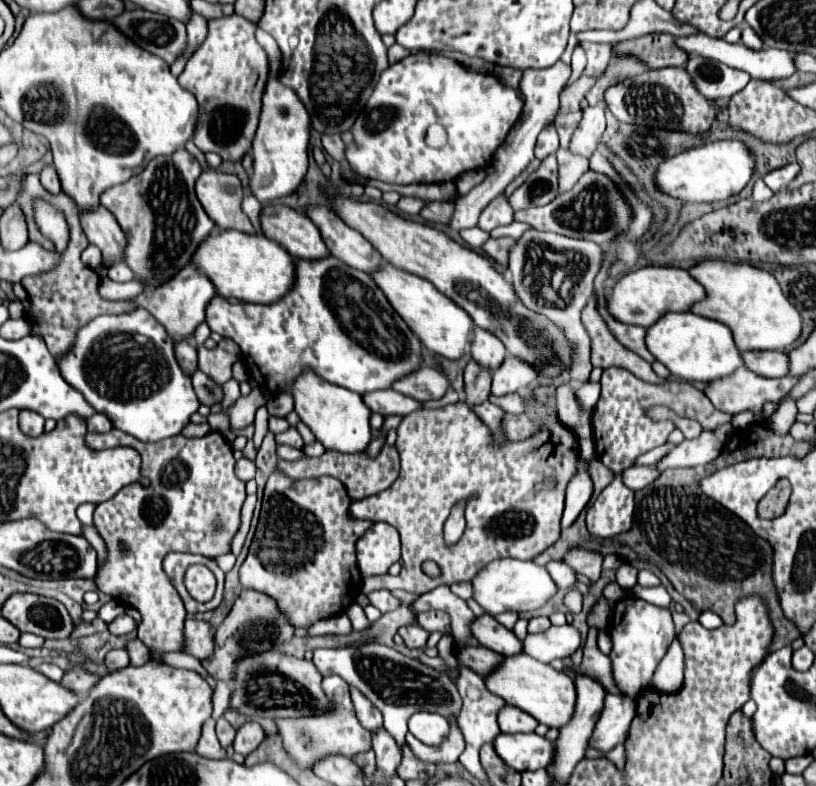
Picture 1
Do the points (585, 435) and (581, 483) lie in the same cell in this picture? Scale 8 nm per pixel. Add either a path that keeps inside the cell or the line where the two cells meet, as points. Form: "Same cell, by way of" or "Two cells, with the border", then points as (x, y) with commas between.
Two cells, with the border (579, 455), (582, 457), (584, 461), (584, 467), (589, 471)

